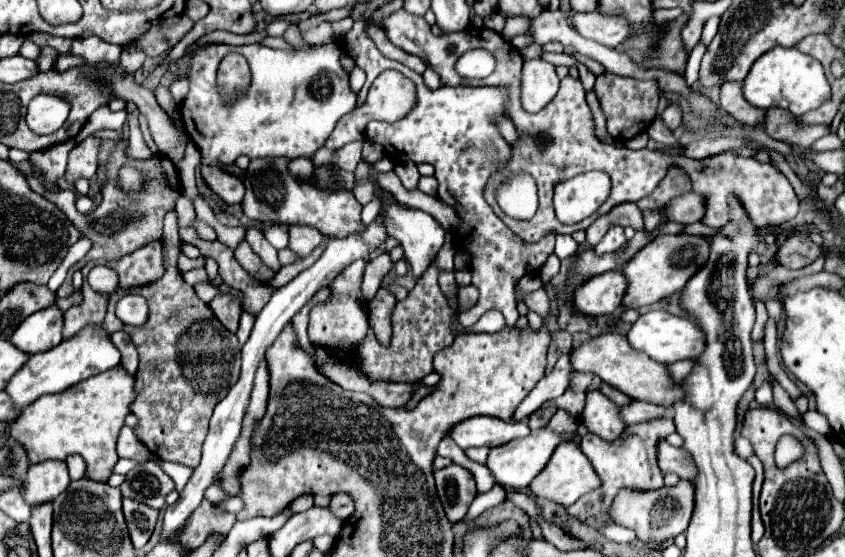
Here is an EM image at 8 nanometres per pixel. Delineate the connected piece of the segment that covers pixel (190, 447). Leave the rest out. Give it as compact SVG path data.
M169 212L163 224L161 244L165 244L165 276L147 286L125 290L129 294L141 294L149 302L149 320L143 328L129 328L115 316L115 296L121 296L123 288L117 288L117 274L109 266L93 268L89 272L89 284L95 292L109 298L103 322L105 332L127 332L139 352L139 370L135 380L137 396L131 404L131 412L139 420L135 426L137 438L159 460L195 468L199 464L201 444L209 430L209 416L241 374L241 346L237 336L215 318L211 308L195 296L193 288L185 284L177 270L177 259L181 253L177 214Z

